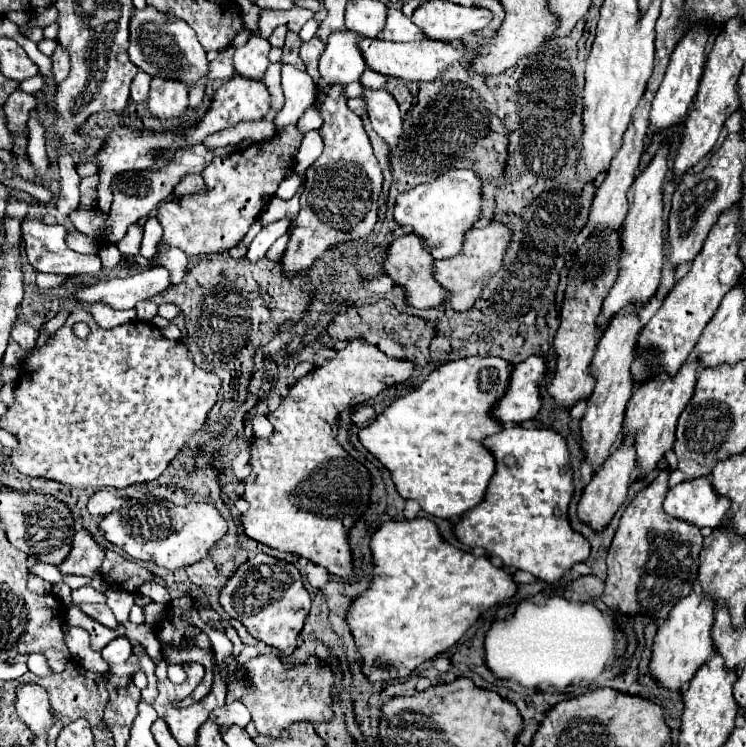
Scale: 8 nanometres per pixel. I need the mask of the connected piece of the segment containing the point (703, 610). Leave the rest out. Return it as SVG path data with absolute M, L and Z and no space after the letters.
M692 591L690 595L680 599L680 603L676 603L668 619L660 625L652 647L650 673L658 683L662 683L668 689L682 689L698 671L698 667L708 661L708 657L714 653L714 615L716 601L712 599L712 595L704 595L702 591Z

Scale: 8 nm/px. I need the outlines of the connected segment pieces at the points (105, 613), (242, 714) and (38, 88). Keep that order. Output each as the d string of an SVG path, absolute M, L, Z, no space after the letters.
M86 603L86 605L82 605L82 609L88 611L88 615L90 615L92 619L104 623L104 625L110 627L110 629L118 629L118 625L120 625L106 603Z
M228 701L224 707L220 707L218 711L212 713L212 719L214 719L214 717L218 719L218 725L220 725L222 729L226 729L226 727L230 727L230 725L246 727L246 725L252 721L248 709L246 709L240 701Z
M36 75L36 77L28 79L28 81L22 81L20 89L28 91L28 93L42 93L46 89L46 79L42 75Z

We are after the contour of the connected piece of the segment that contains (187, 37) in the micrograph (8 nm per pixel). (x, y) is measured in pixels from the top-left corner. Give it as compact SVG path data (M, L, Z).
M146 7L144 11L136 11L130 23L130 47L128 55L136 67L146 71L152 77L164 77L182 81L192 87L196 81L208 77L208 59L202 49L196 33L186 21L176 17L168 17L154 7Z

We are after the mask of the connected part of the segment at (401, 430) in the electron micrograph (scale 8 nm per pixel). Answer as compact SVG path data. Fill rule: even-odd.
M492 355L444 363L432 371L416 391L394 401L372 421L370 427L364 427L358 433L360 443L390 469L396 489L404 499L416 499L422 509L434 517L460 517L486 497L490 479L496 473L496 459L482 441L504 429L504 425L490 415L508 391L512 369L514 365L510 361Z

